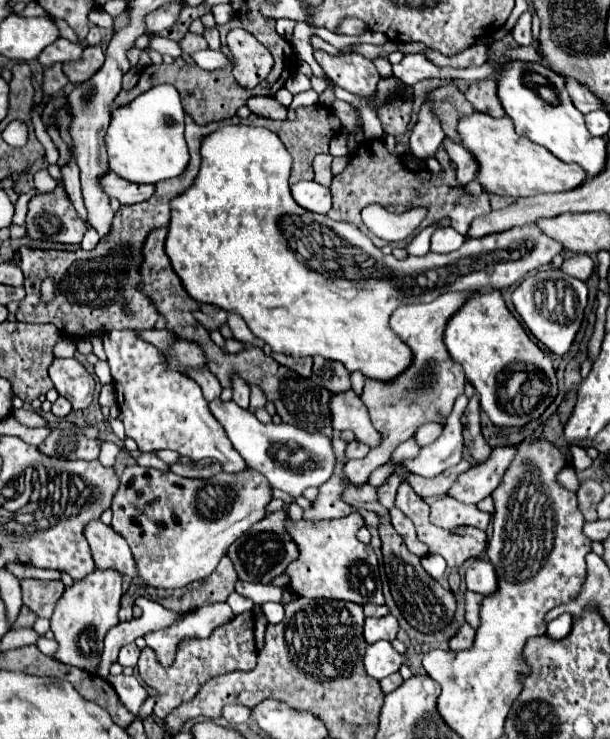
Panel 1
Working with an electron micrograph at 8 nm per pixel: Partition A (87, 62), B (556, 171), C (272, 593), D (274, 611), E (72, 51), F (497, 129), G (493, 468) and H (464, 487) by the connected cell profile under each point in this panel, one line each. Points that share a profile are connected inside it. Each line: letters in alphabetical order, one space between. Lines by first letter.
A
B F
C
D
E
G H

